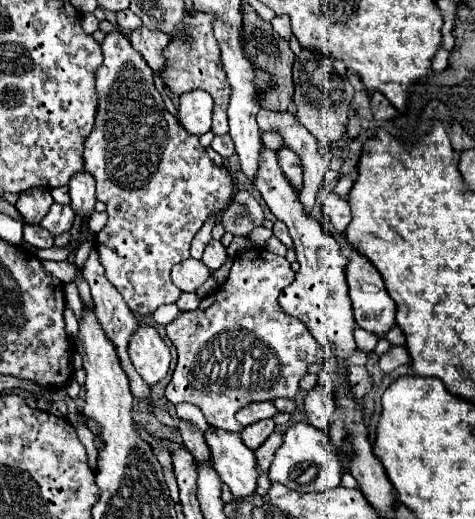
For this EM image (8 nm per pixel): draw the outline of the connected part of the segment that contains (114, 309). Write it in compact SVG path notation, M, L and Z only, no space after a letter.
M91 248L91 254L89 254L85 266L81 268L81 276L83 276L83 280L85 280L85 282L89 284L89 288L91 288L91 298L93 298L93 302L95 302L95 314L97 314L97 318L99 318L99 322L101 322L101 326L103 326L107 338L117 346L117 354L119 354L119 358L121 358L121 364L123 364L127 376L129 376L129 380L131 380L131 392L133 392L133 396L137 396L137 398L141 398L141 400L147 402L147 400L149 400L149 386L147 386L145 380L135 372L135 368L133 368L133 364L131 364L131 360L129 360L129 356L127 356L129 336L131 336L131 332L133 332L139 324L137 324L133 312L129 310L129 306L125 304L123 296L121 296L121 294L109 284L109 280L105 278L105 270L103 270L103 266L99 264L99 254L95 252L95 248Z

